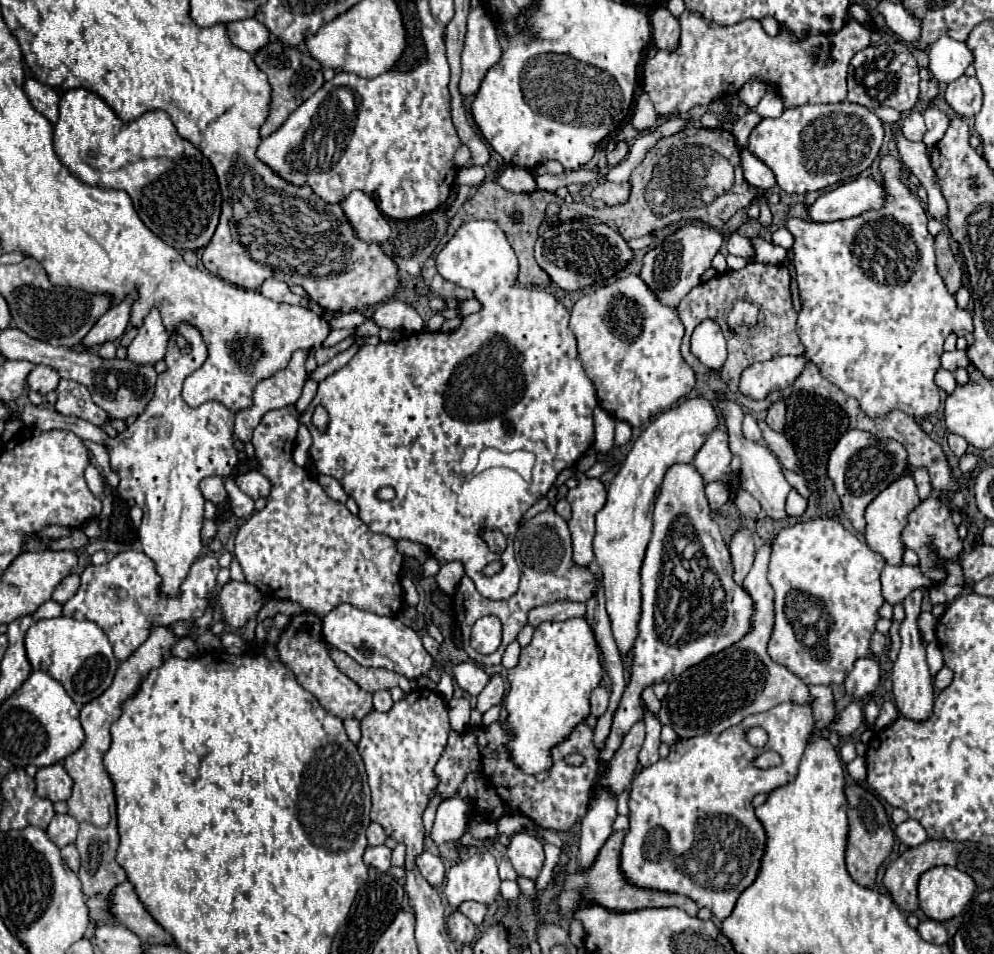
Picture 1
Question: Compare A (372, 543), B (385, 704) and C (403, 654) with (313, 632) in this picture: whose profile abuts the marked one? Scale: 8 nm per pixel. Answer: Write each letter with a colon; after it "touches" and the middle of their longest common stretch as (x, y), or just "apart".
A: touches (313, 612)
B: touches (372, 702)
C: touches (323, 634)

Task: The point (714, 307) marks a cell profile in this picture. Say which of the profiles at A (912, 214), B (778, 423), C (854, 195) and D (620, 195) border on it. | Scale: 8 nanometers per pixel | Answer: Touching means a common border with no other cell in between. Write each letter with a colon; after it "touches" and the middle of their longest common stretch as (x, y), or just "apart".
A: touches (798, 335)
B: touches (773, 402)
C: apart
D: apart

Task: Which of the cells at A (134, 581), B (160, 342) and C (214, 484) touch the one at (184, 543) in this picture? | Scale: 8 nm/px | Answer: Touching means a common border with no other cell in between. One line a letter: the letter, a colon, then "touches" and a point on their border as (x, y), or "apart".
A: touches (160, 577)
B: touches (166, 348)
C: touches (202, 479)

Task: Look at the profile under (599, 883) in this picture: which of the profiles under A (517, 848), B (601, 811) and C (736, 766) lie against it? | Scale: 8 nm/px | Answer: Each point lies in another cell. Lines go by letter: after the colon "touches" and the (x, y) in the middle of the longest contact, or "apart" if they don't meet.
A: apart
B: touches (597, 856)
C: touches (650, 887)

